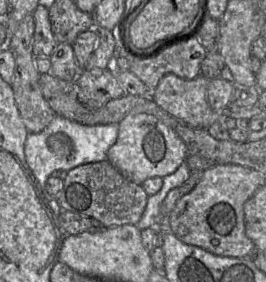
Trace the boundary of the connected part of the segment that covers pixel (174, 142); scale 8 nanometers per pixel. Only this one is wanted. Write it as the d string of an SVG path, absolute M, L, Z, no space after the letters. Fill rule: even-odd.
M128 114L118 123L118 136L107 151L107 161L132 182L141 185L151 177L173 173L188 156L180 137L153 115Z

